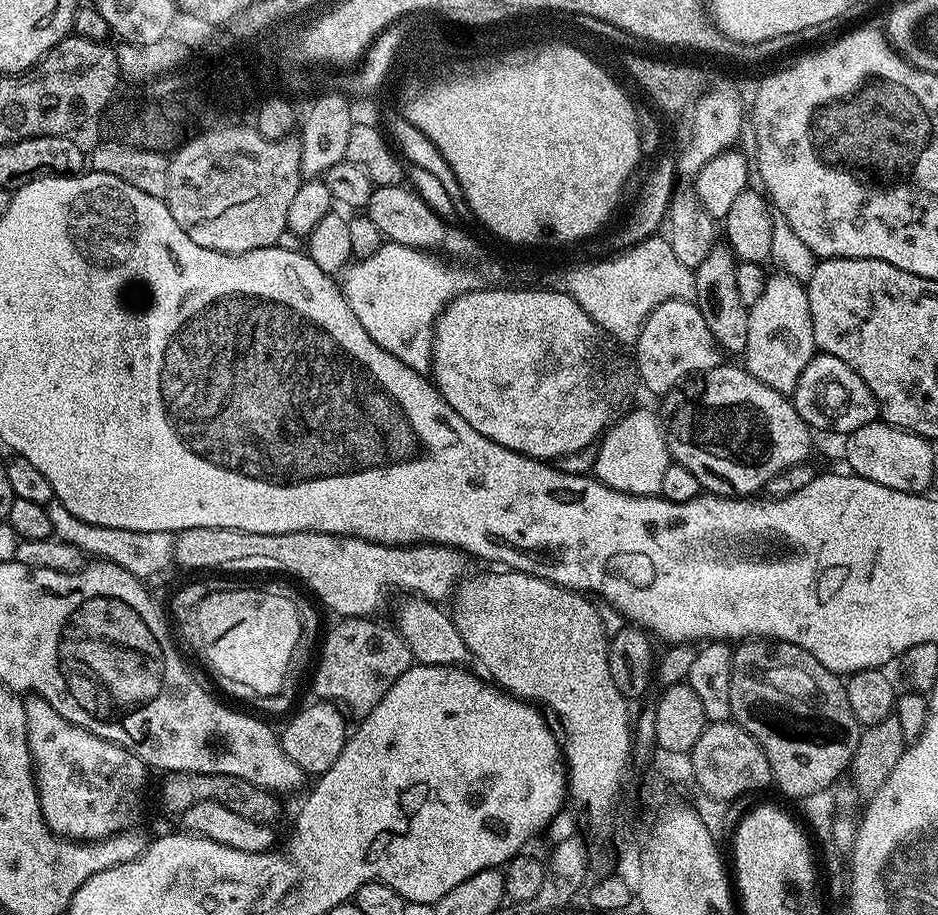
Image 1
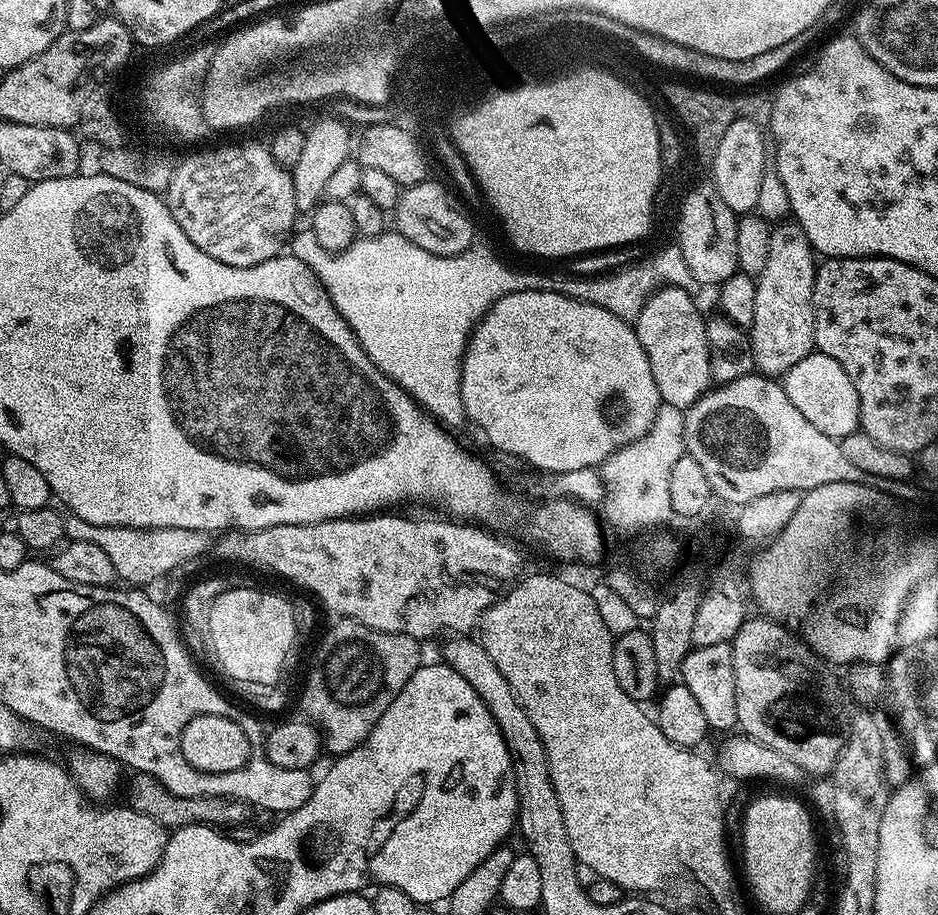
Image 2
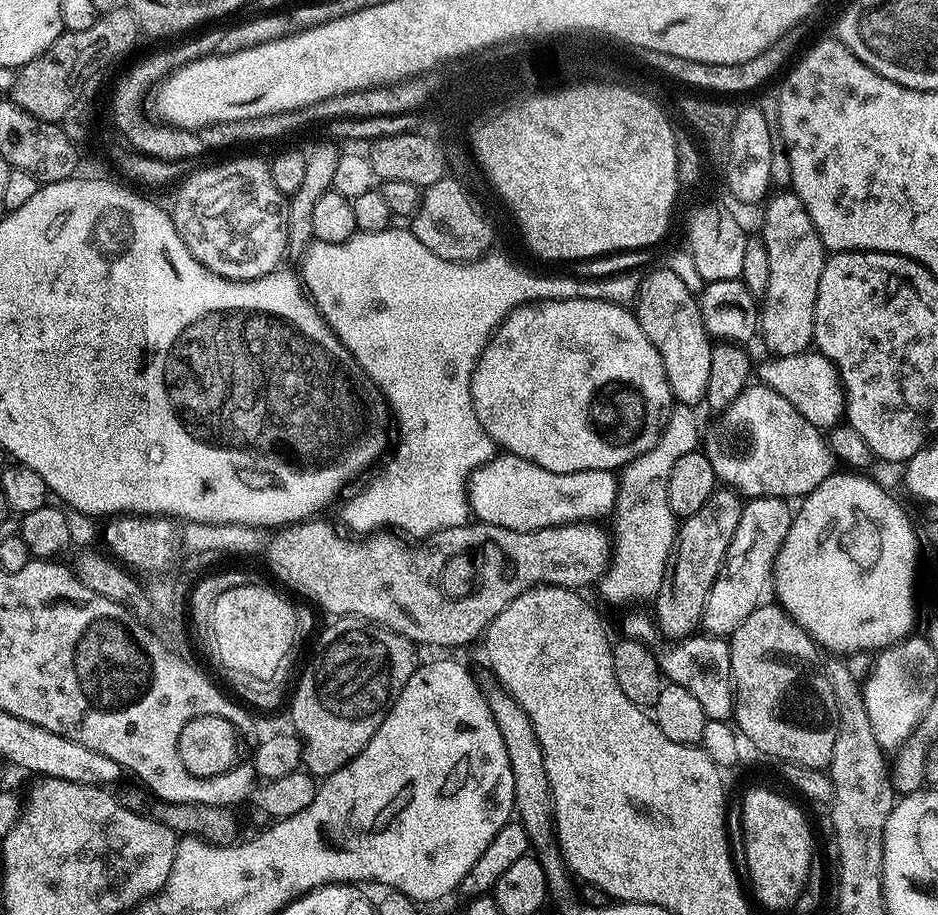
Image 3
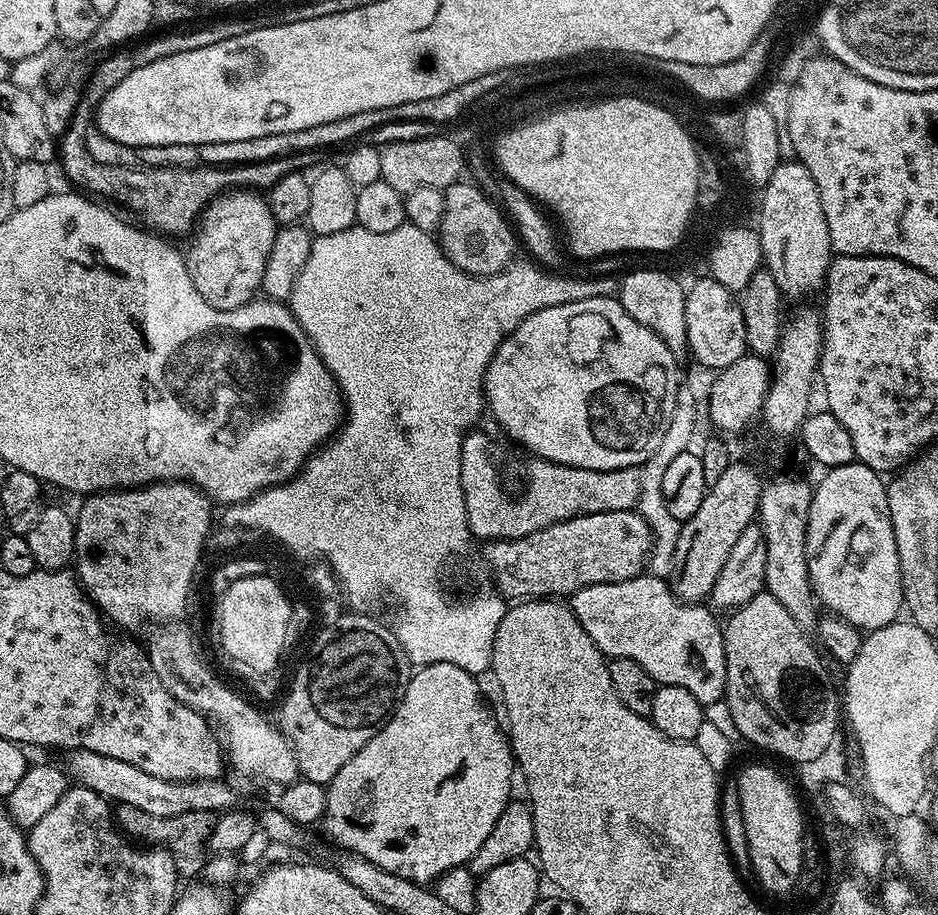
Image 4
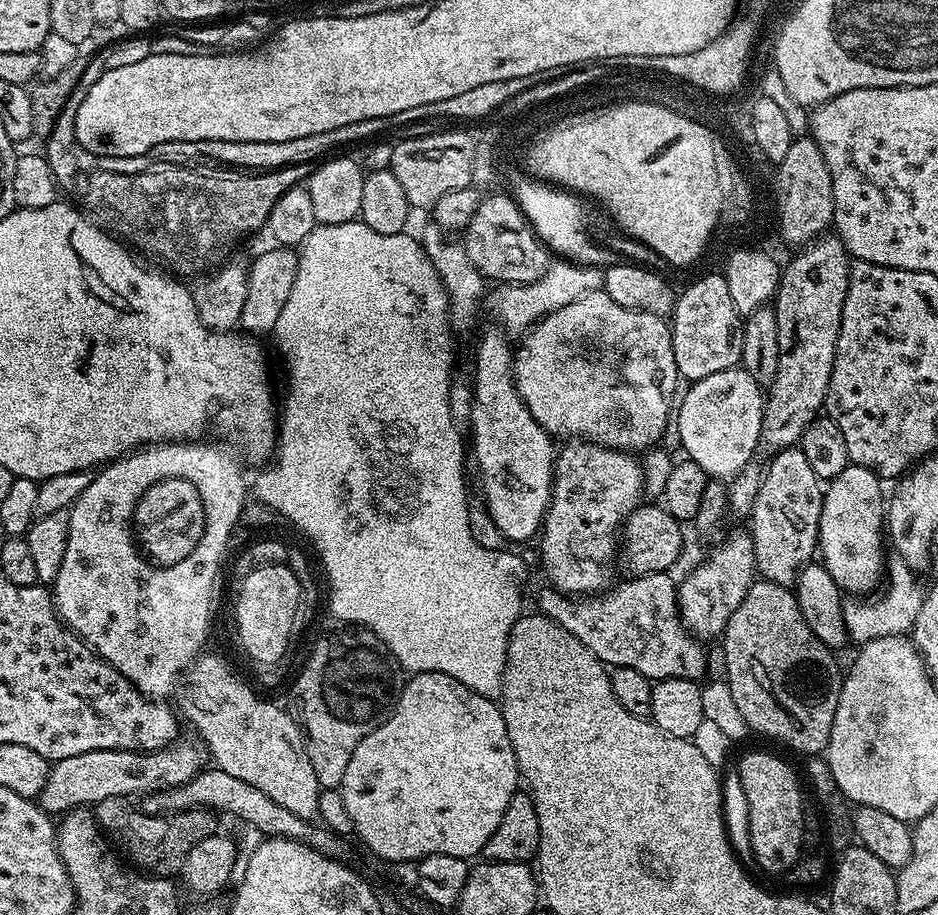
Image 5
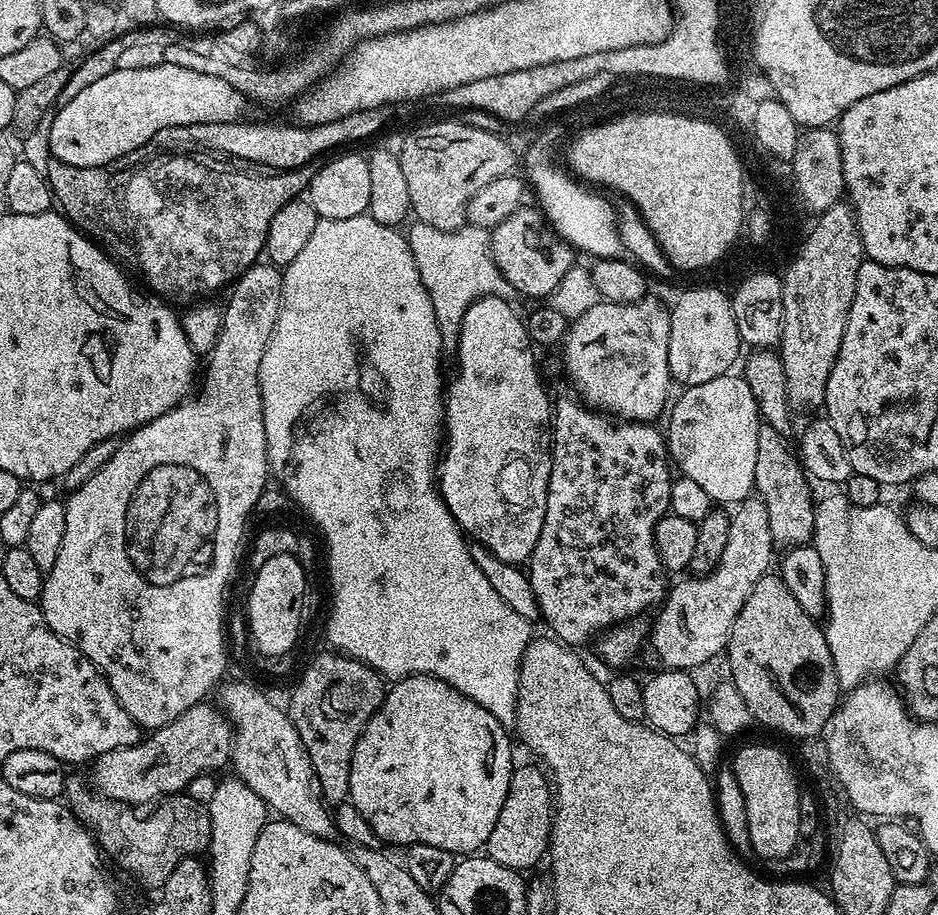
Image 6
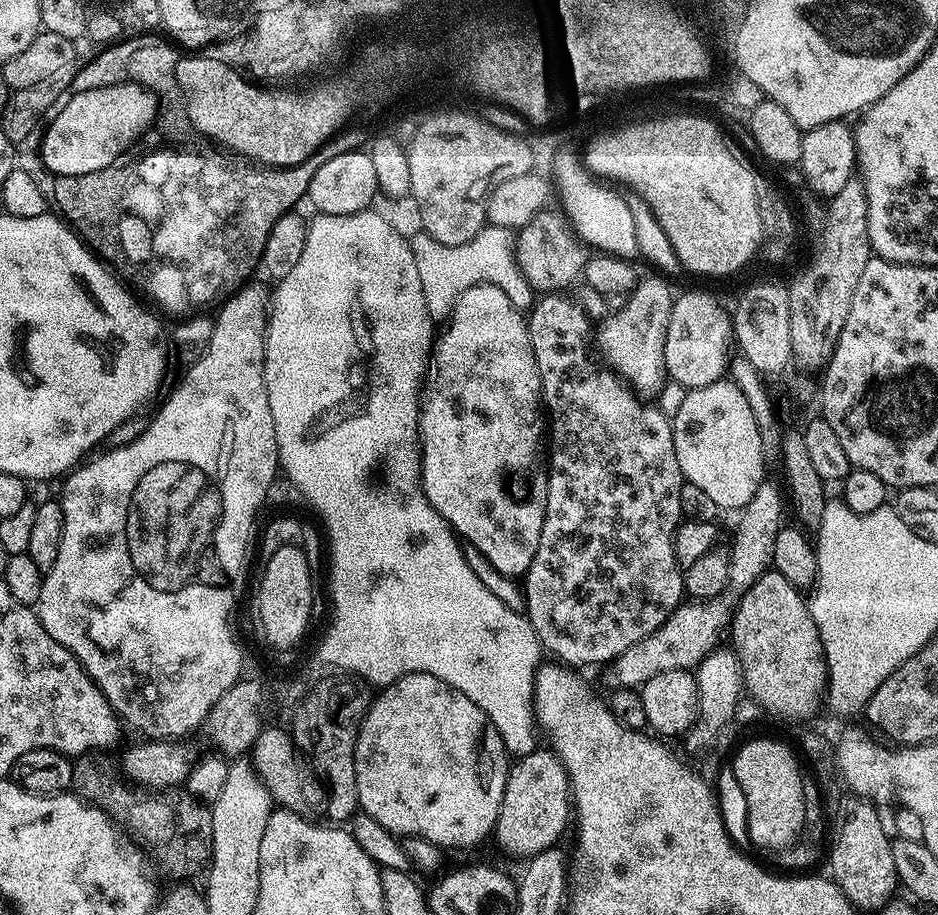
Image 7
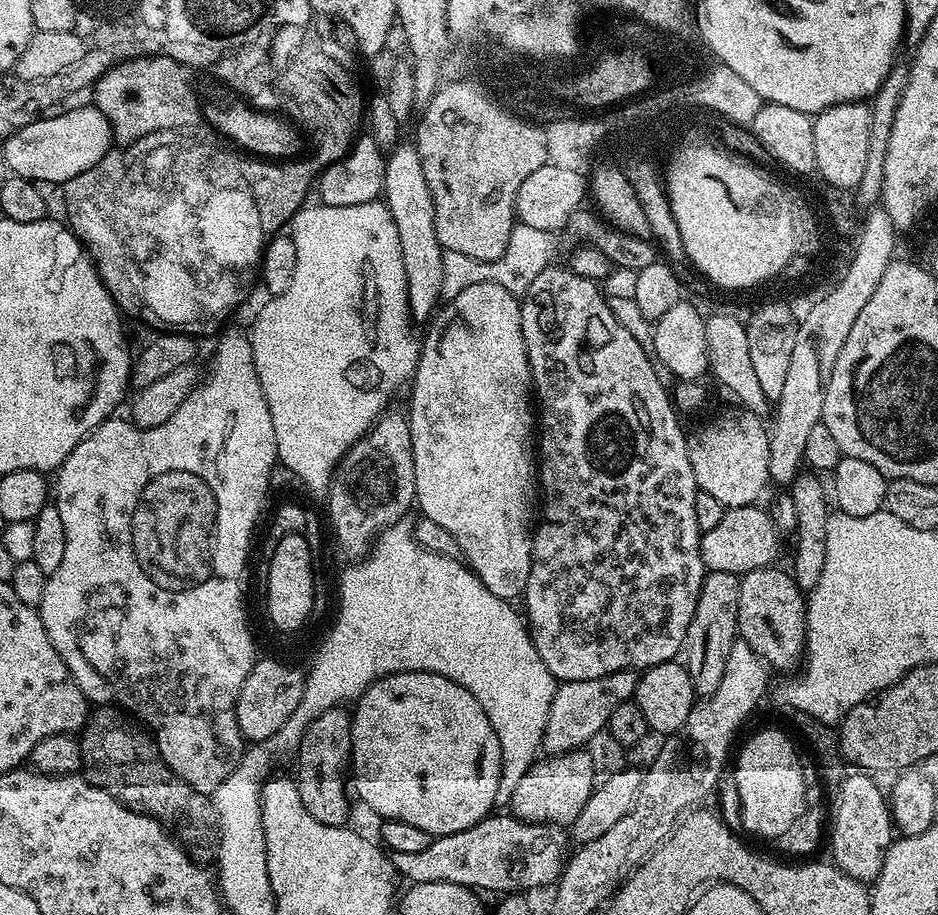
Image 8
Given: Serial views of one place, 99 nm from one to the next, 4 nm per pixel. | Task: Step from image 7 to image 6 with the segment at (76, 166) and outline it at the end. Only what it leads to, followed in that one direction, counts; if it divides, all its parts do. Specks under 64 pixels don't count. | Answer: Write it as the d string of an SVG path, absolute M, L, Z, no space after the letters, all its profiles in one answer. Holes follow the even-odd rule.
M168 63L156 64L150 68L139 68L138 70L114 70L112 74L106 74L104 78L97 78L88 86L85 92L80 92L80 96L76 96L76 100L71 100L66 105L59 106L56 117L51 117L48 128L48 148L52 151L50 154L52 160L60 160L63 164L70 166L82 166L83 168L102 168L105 166L115 165L115 160L120 160L123 156L128 156L131 152L139 153L144 145L140 140L144 141L145 145L151 145L156 140L152 132L156 132L156 128L161 126L168 126L172 124L188 124L188 120L193 120L204 123L234 123L239 121L245 114L244 104L246 104L246 97L243 93L238 91L230 84L230 82L223 81L220 77L215 77L214 74L199 73L197 70L187 69L186 66L176 66Z

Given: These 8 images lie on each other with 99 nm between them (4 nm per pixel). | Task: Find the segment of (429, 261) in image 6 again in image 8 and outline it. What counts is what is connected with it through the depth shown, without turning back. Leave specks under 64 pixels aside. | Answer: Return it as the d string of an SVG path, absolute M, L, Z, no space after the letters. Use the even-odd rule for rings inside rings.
M522 223L512 225L510 242L497 260L475 260L466 258L466 254L457 252L445 252L442 258L442 290L441 297L450 301L458 294L466 290L466 286L474 286L478 282L494 282L513 294L522 294L553 263L552 255L556 252L556 244L553 233L546 230L538 230L534 226L526 226Z

